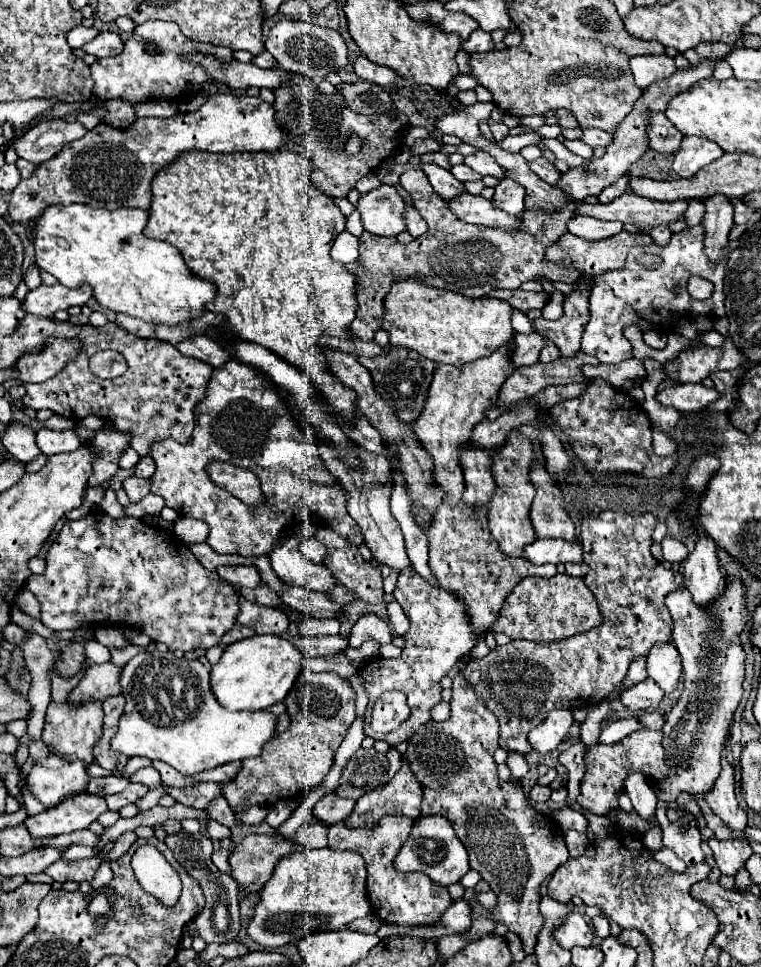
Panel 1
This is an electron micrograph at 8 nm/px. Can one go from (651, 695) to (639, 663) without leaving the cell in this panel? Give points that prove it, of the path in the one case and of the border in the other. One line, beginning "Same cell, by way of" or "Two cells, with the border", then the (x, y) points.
Two cells, with the border (622, 689), (631, 688), (632, 686), (634, 686), (634, 684), (644, 681), (646, 680), (646, 678), (649, 677)

